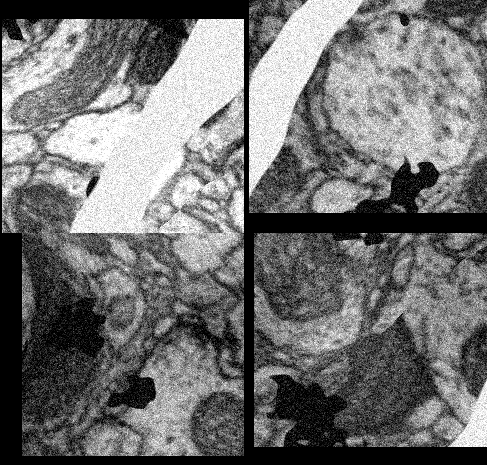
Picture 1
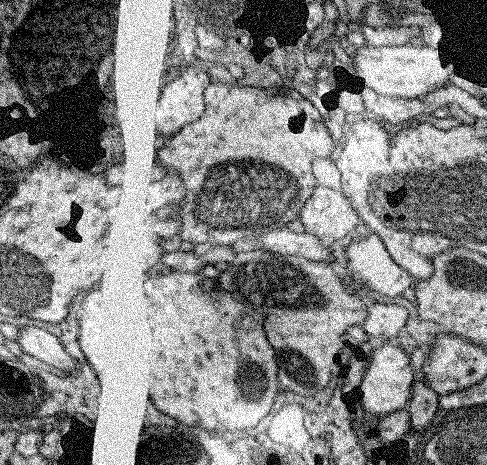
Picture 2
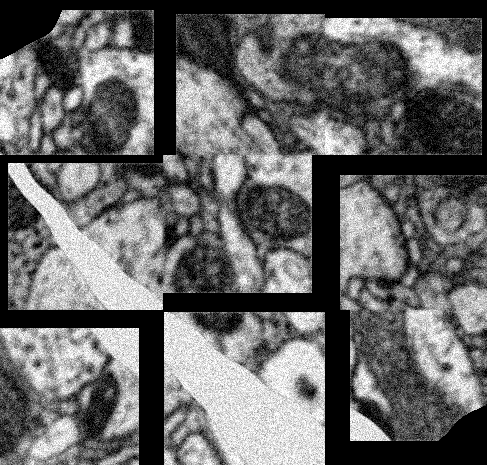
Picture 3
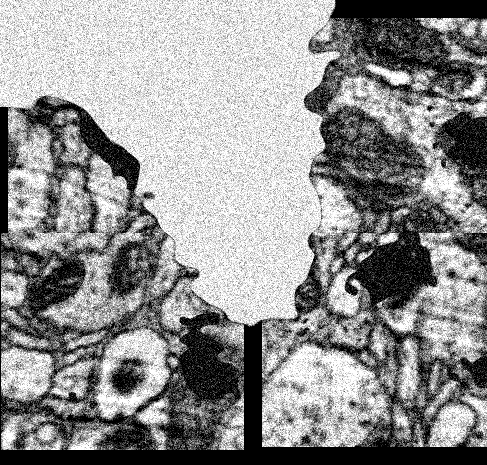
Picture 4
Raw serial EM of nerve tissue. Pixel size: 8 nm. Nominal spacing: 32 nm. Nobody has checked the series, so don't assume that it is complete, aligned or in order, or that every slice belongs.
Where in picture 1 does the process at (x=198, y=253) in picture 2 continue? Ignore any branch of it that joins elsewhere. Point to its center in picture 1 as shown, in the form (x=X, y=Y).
(x=292, y=3)

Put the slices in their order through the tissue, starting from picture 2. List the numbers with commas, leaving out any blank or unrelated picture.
2, 1, 3, 4

